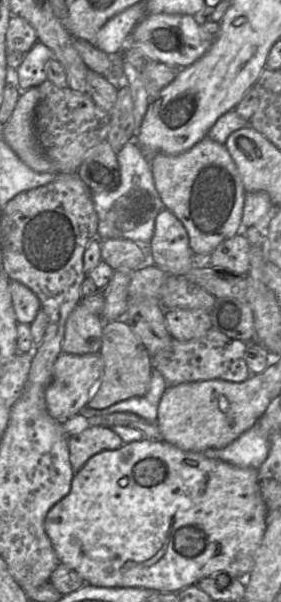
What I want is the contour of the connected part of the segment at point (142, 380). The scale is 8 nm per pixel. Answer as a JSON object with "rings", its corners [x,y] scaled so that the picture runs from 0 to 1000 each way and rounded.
{"rings":[[[416,532],[374,537],[352,586],[370,601],[367,621],[310,676],[363,681],[420,668],[512,658],[527,651],[544,613],[541,596],[452,535]]]}

